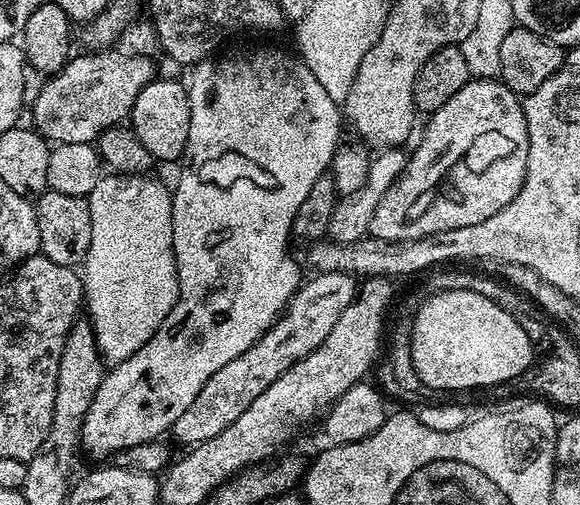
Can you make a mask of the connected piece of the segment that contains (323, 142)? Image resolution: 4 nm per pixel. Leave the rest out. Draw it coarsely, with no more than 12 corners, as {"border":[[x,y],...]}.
{"border":[[299,55],[187,81],[176,305],[79,447],[163,437],[300,289],[342,112]]}

